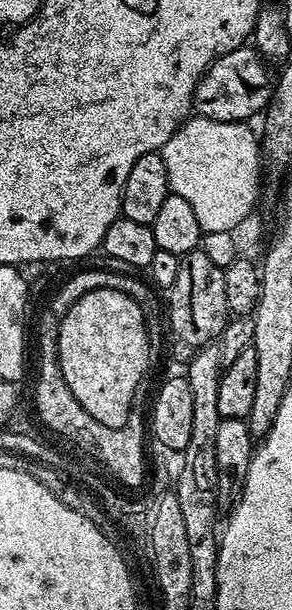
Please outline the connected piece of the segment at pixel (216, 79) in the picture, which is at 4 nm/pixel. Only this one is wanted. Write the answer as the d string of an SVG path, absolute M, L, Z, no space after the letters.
M242 44L220 55L206 70L193 93L193 110L200 117L224 122L249 122L269 105L274 79L269 79L266 59L252 45Z

